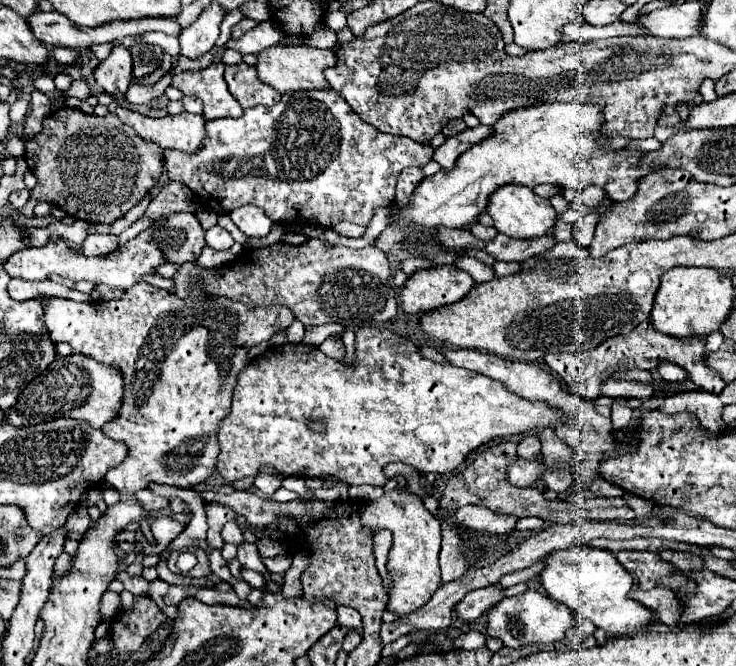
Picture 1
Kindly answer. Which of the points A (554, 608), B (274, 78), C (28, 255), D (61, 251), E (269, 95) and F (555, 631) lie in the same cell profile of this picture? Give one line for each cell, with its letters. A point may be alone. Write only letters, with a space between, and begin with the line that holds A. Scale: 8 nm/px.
A F
B
C D
E

